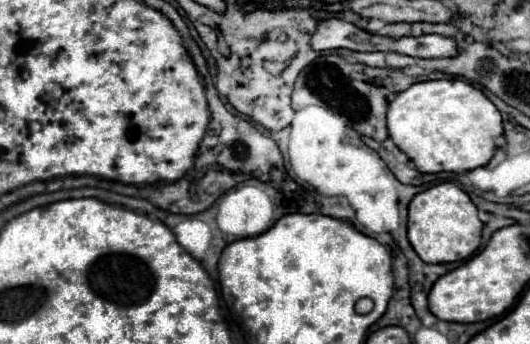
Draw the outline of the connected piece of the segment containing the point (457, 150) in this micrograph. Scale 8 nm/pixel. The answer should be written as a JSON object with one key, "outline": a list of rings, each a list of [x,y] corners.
{"outline":[[[463,79],[423,81],[411,85],[407,91],[397,93],[395,101],[391,101],[387,109],[387,127],[393,143],[409,155],[421,173],[467,173],[471,169],[485,167],[497,149],[497,139],[503,135],[503,119],[499,109],[485,97],[479,87]]]}

